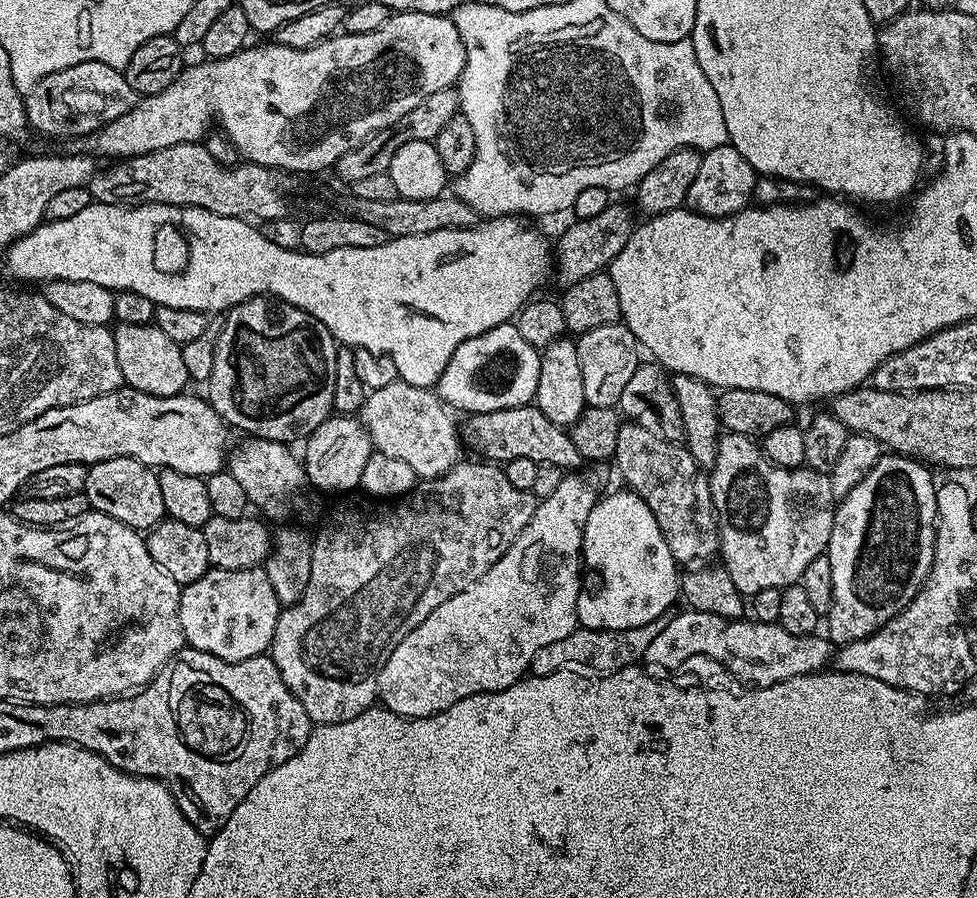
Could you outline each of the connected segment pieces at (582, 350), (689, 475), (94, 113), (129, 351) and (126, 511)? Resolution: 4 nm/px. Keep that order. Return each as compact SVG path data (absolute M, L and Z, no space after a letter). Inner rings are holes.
M623 322L610 326L598 326L595 330L579 333L576 349L578 363L582 365L582 386L586 389L585 405L589 408L616 408L622 398L622 390L626 387L626 382L630 382L634 370L642 363L642 349L636 343L635 334Z
M635 422L621 423L618 430L618 446L614 457L614 465L620 471L620 476L625 480L627 487L638 494L650 506L650 514L658 522L662 530L662 538L666 546L670 546L670 554L677 565L692 566L695 560L708 562L711 556L715 557L720 551L720 535L716 529L716 511L708 485L709 473L690 454L690 450L683 443L665 440L656 432L650 431L645 424Z
M78 62L78 66L66 66L66 70L46 74L46 78L42 78L42 82L38 82L38 86L24 96L24 109L31 131L53 136L56 140L68 140L71 136L88 136L114 122L114 118L122 118L122 114L133 108L137 99L123 71L104 62Z
M155 323L142 326L126 326L116 324L112 332L114 338L114 354L118 354L118 370L122 370L124 384L129 388L138 390L142 394L154 394L155 396L178 396L189 387L190 381L186 374L186 366L182 363L182 350L168 337L162 334L162 330L156 328Z
M133 456L106 458L97 464L87 465L87 469L83 494L88 499L91 511L106 514L137 530L147 530L165 519L162 486L157 469L138 462Z

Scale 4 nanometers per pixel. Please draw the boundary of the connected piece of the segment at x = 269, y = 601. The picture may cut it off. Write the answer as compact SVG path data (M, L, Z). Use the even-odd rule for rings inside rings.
M209 567L198 582L181 587L178 622L182 622L187 647L230 662L242 662L246 658L263 656L271 649L281 607L263 567L246 570Z

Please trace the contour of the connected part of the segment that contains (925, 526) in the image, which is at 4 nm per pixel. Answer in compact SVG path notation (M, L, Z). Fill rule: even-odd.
M881 455L880 461L837 503L827 556L830 560L833 600L826 613L827 639L843 646L874 634L894 618L924 585L934 558L937 481L932 481L929 465L911 456Z

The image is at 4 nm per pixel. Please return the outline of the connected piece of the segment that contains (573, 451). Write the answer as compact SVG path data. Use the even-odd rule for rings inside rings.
M535 403L514 406L506 410L490 410L489 412L474 412L462 424L462 440L468 444L488 462L507 462L514 458L530 458L536 464L553 464L565 470L576 470L581 467L582 461L578 454L578 446L574 446L571 435L561 425L550 422L542 410L538 410Z

